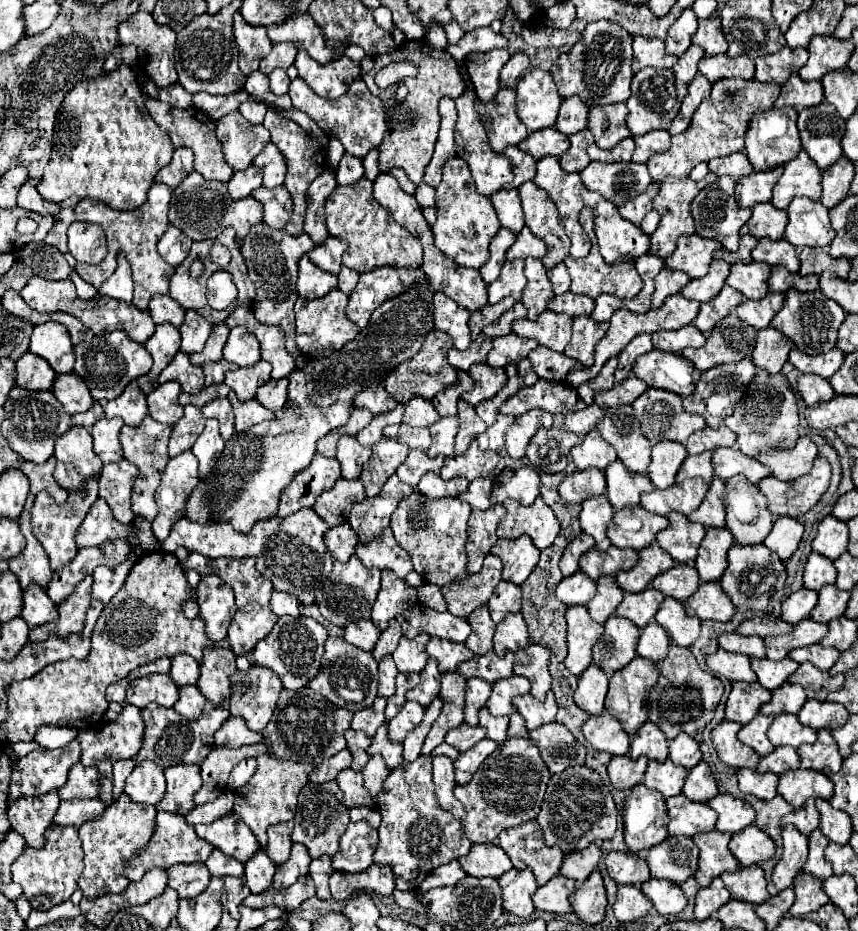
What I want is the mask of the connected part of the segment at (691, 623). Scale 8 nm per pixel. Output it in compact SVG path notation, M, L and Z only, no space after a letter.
M664 597L656 621L666 629L668 637L678 647L690 647L700 637L700 621L698 617L688 617L684 613L684 605L672 597Z

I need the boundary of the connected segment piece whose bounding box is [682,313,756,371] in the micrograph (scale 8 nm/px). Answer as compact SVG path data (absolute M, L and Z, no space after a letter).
M736 313L726 315L710 333L702 349L684 349L682 355L700 371L714 365L736 363L752 355L756 345L756 329L744 323Z

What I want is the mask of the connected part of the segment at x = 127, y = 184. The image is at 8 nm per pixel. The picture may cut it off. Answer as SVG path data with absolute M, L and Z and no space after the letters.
M122 65L122 69L96 81L78 83L64 97L54 125L52 157L38 183L38 193L54 203L68 197L90 197L106 205L112 203L110 207L118 211L132 211L148 201L148 189L156 173L172 161L172 153L170 137L162 133L142 105L142 93L132 69Z

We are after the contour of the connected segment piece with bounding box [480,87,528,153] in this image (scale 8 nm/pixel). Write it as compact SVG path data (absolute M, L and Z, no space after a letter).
M502 87L498 91L498 95L494 97L494 101L482 105L480 103L480 113L482 113L482 121L486 121L486 131L490 133L490 145L496 153L502 153L508 145L518 145L522 139L528 137L526 125L520 121L518 113L516 113L516 93L514 89Z

